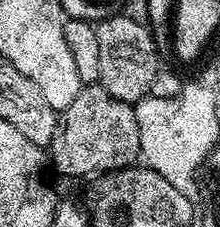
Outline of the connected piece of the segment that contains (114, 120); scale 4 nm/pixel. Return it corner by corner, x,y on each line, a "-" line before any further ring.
87,84
80,89
77,100
69,104
58,115
53,132
53,140
49,147
49,162
59,174
67,178
87,178
90,174
102,176
112,170
126,170
140,161
141,132
137,128
137,116
132,103
122,102
109,96
107,89
98,84

